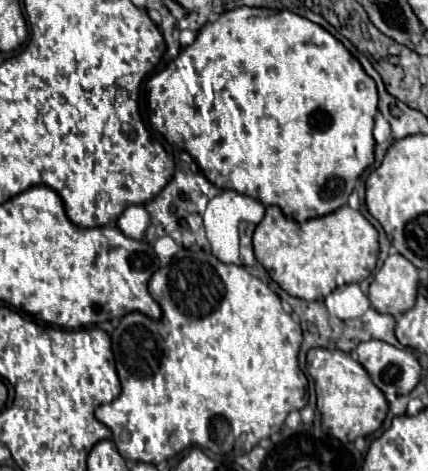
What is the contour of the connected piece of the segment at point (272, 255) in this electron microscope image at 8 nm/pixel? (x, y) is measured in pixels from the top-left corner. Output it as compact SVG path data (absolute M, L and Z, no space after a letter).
M269 206L255 228L253 248L255 258L287 294L303 300L323 300L337 286L361 282L375 270L379 242L375 226L349 206L303 224L285 218L277 206Z

